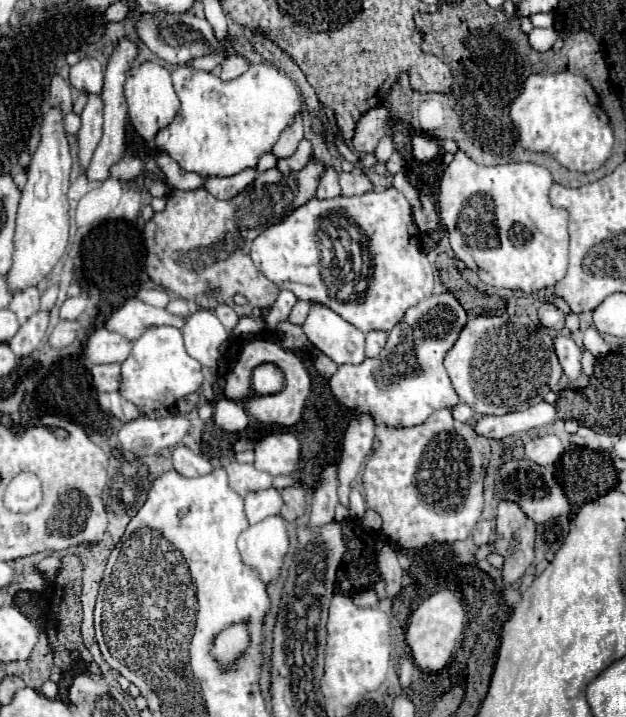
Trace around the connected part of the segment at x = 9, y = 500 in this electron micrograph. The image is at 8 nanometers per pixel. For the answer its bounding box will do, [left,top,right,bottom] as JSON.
[4,473,42,513]

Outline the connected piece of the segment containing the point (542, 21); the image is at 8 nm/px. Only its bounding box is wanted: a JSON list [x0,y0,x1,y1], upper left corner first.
[532,13,554,29]

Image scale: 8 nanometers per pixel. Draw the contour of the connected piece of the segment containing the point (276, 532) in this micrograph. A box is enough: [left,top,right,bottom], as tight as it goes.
[238,515,290,585]

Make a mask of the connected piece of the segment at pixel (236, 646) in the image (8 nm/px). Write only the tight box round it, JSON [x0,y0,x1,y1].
[210,619,250,669]

